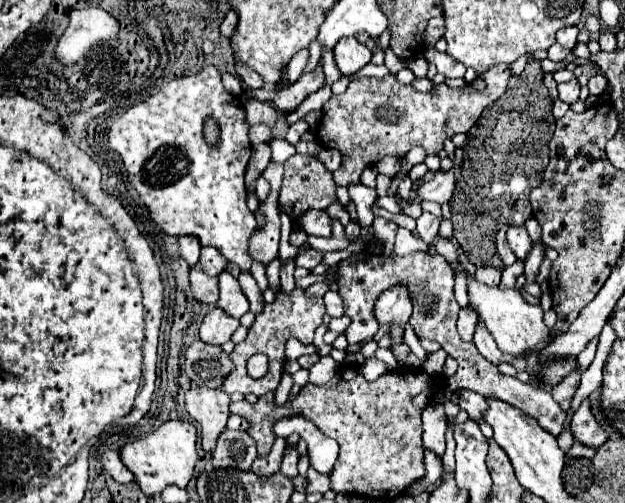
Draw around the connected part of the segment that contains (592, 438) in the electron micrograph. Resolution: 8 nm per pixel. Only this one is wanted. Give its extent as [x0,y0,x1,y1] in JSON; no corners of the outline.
[572,401,608,449]

